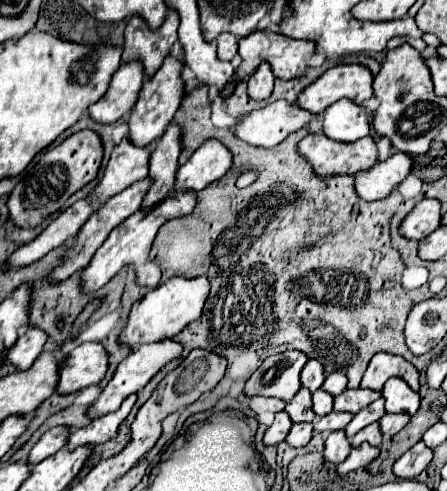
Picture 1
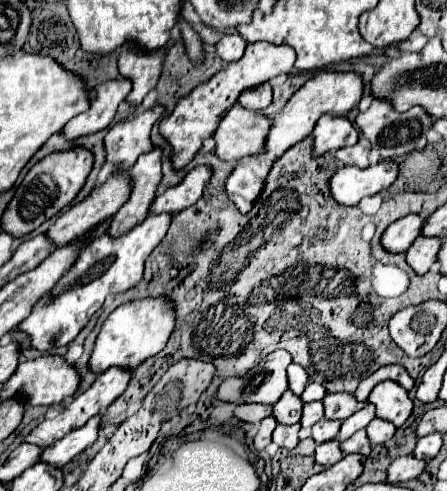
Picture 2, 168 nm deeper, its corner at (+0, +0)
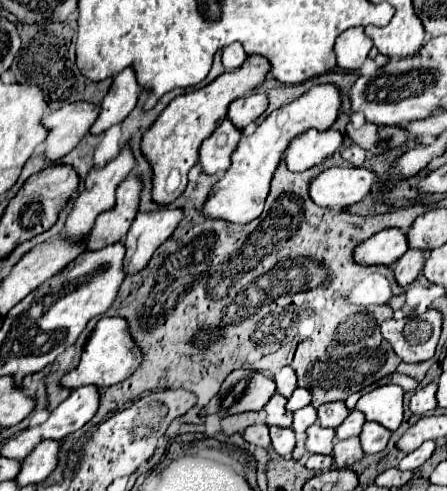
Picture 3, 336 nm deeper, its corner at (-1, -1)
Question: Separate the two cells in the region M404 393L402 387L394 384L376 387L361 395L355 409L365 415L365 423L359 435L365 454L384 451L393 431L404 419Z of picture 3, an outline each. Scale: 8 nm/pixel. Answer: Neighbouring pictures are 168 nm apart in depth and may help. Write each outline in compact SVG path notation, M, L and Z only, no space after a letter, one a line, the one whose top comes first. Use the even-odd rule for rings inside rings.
M382 385L361 395L355 409L365 415L366 421L379 423L393 432L404 419L404 393L397 385Z
M365 421L359 435L360 444L365 454L378 454L384 451L390 441L392 432L386 427L379 426L379 423Z

